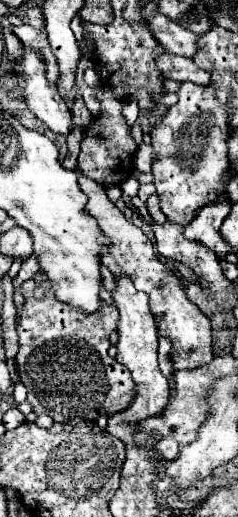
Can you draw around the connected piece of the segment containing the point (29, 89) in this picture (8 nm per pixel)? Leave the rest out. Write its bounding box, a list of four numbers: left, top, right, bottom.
[19,48,71,136]

